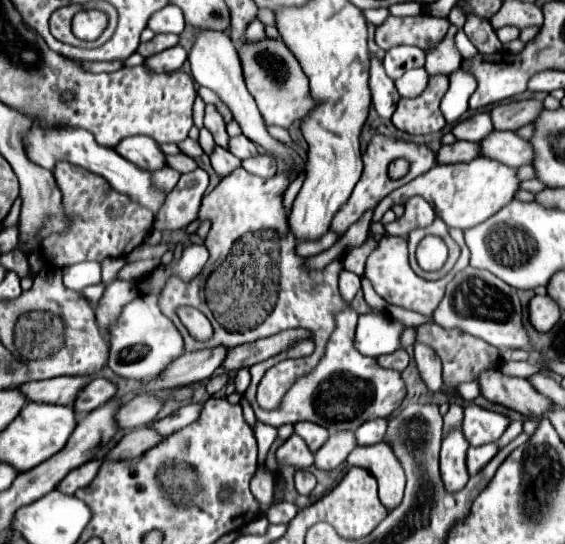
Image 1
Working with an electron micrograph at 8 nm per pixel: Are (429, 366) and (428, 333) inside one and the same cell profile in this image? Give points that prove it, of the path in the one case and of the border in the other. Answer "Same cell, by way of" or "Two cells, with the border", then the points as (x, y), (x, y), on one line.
Two cells, with the border (416, 341), (427, 344), (429, 347), (433, 348), (433, 351), (436, 351), (436, 354), (440, 357), (441, 360), (444, 382)

